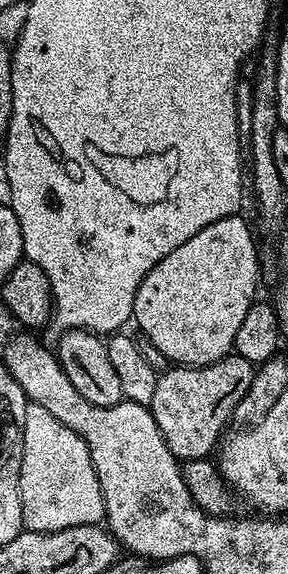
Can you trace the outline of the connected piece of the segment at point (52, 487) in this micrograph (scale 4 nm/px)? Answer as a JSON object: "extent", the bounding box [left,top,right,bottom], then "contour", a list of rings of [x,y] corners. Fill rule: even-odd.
{"extent":[19,401,104,534],"contour":[[[33,401],[25,408],[19,487],[23,525],[33,532],[48,534],[74,526],[94,526],[104,517],[103,493],[85,440],[61,424],[49,408]]]}

